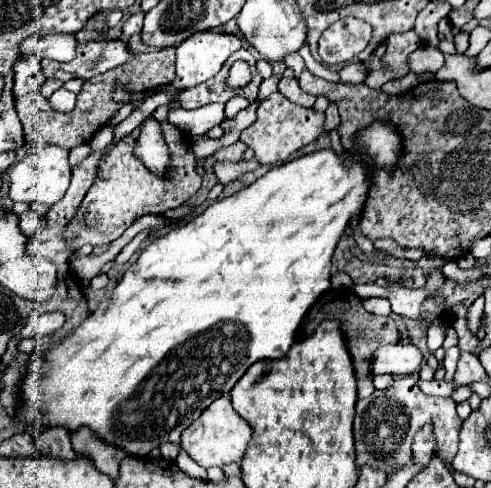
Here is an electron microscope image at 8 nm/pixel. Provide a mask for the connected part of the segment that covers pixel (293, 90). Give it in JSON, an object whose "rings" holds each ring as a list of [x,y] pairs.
{"rings":[[[281,78],[279,92],[283,92],[283,96],[287,96],[295,104],[301,104],[301,106],[307,106],[307,108],[315,104],[315,96],[307,94],[305,90],[301,90],[297,78]]]}

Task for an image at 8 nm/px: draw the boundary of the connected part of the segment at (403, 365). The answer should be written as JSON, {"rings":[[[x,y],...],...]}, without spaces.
{"rings":[[[399,342],[399,344],[387,344],[375,352],[375,362],[371,366],[371,372],[377,374],[413,374],[423,364],[423,354],[417,346],[411,342]]]}

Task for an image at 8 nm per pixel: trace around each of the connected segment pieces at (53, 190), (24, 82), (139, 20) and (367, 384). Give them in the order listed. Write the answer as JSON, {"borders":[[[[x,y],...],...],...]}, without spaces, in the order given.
{"borders":[[[[53,144],[47,146],[35,146],[31,154],[25,154],[23,160],[19,160],[11,170],[11,188],[9,196],[15,202],[41,202],[41,204],[55,204],[63,198],[63,194],[69,188],[71,182],[71,166],[69,166],[69,150],[57,148]]],[[[23,56],[23,60],[19,64],[15,64],[13,94],[23,96],[29,92],[37,92],[37,90],[41,90],[45,80],[47,78],[43,76],[43,72],[39,68],[39,58],[37,56]]],[[[143,12],[131,14],[131,16],[125,20],[125,24],[123,24],[123,36],[131,38],[133,34],[141,32],[141,28],[143,28]]],[[[357,379],[357,398],[364,399],[375,391],[372,380],[370,379]]]]}

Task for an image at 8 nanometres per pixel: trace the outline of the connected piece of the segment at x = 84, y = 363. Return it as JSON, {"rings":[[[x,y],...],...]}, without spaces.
{"rings":[[[373,120],[371,124],[361,128],[355,134],[353,144],[357,152],[351,152],[351,150],[335,152],[333,148],[325,148],[325,150],[317,150],[301,158],[289,160],[285,164],[271,166],[271,170],[265,176],[261,176],[247,188],[239,190],[237,194],[229,198],[213,202],[203,214],[189,220],[185,226],[171,228],[167,234],[151,242],[143,250],[143,254],[137,258],[137,262],[125,270],[121,282],[113,290],[113,296],[107,308],[97,308],[95,312],[91,312],[91,316],[67,336],[67,340],[53,346],[45,356],[41,356],[41,352],[33,356],[33,360],[47,360],[47,368],[39,368],[39,364],[31,368],[31,376],[27,376],[25,386],[23,386],[27,408],[21,412],[21,418],[25,422],[37,422],[41,426],[65,426],[69,432],[73,432],[79,426],[89,426],[93,432],[101,432],[101,438],[109,440],[115,446],[121,446],[125,452],[133,456],[147,456],[153,448],[159,446],[159,442],[179,442],[181,432],[191,422],[195,422],[199,414],[213,400],[225,396],[253,362],[265,360],[265,358],[269,360],[283,358],[289,352],[289,348],[297,342],[301,322],[305,314],[309,312],[309,308],[331,288],[333,252],[339,240],[343,238],[345,228],[351,224],[355,216],[361,214],[367,202],[367,194],[369,194],[371,178],[373,178],[371,174],[377,170],[393,172],[397,168],[399,158],[403,156],[403,136],[395,128],[395,124],[387,120]]]}

